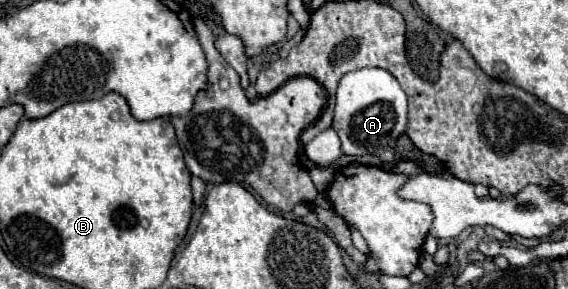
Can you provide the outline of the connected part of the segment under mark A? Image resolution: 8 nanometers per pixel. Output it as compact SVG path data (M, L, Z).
M358 69L346 73L336 91L336 111L332 127L342 141L342 153L364 157L386 149L406 131L408 99L398 81L386 69Z

